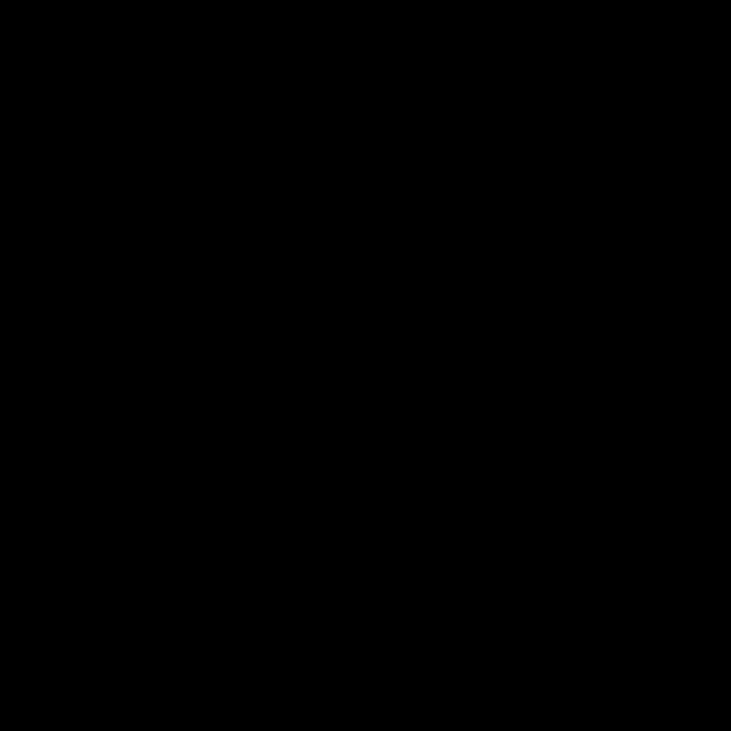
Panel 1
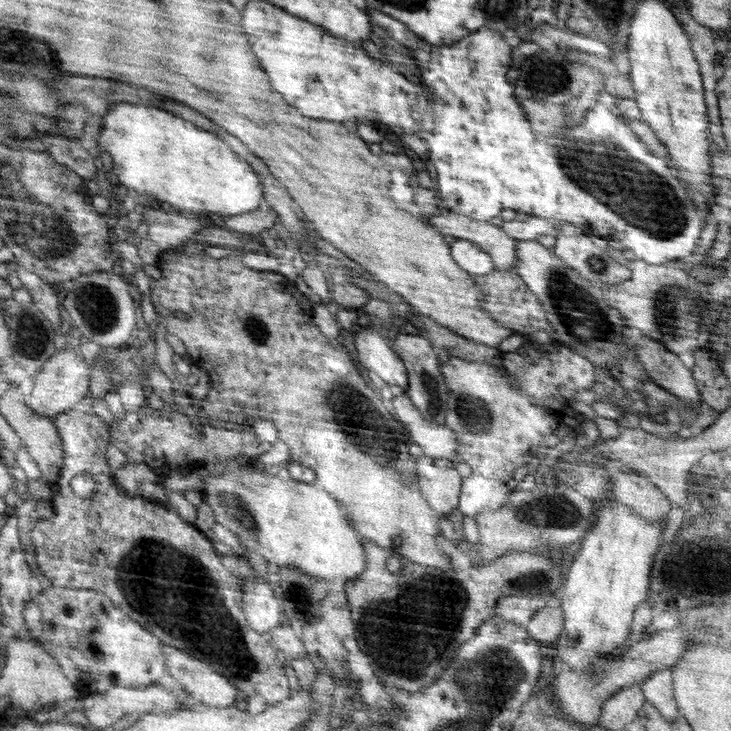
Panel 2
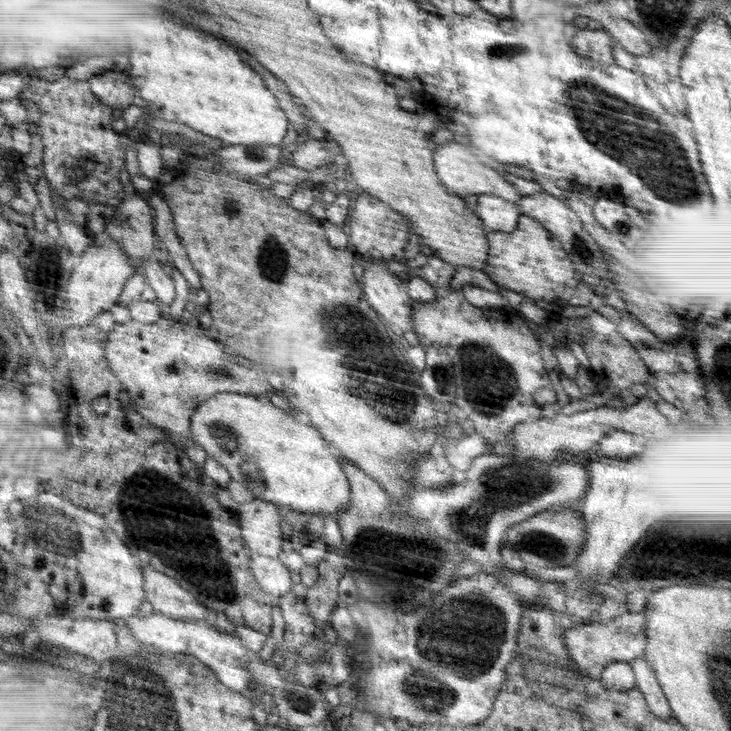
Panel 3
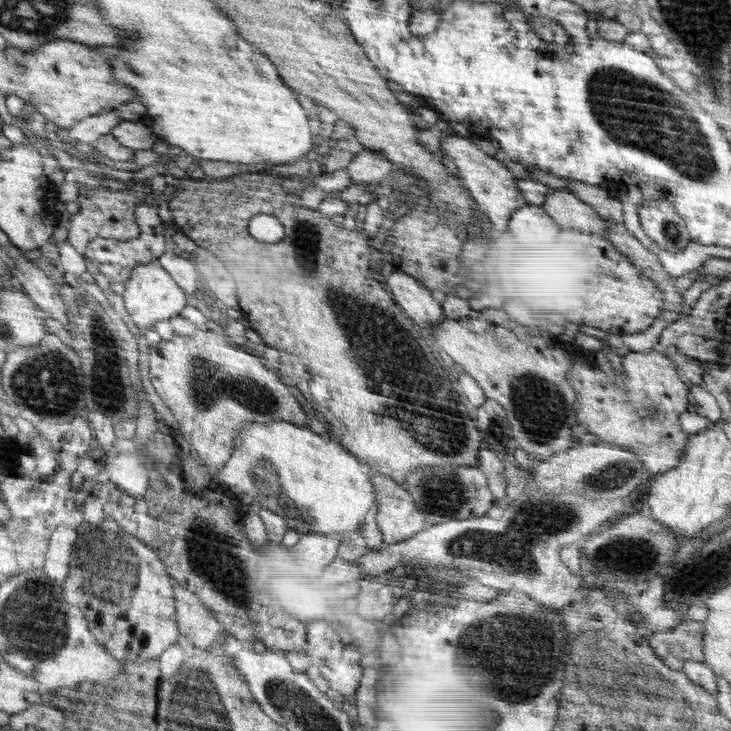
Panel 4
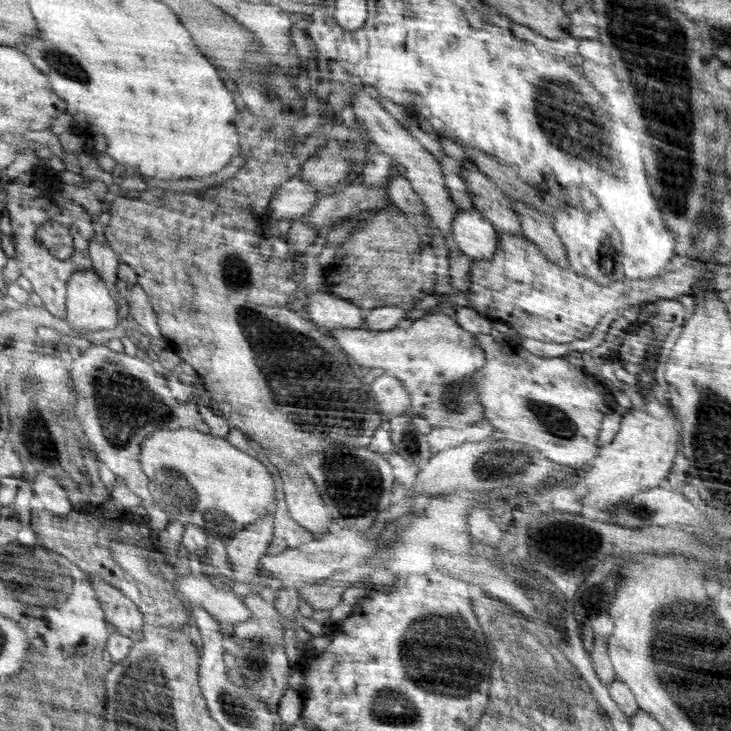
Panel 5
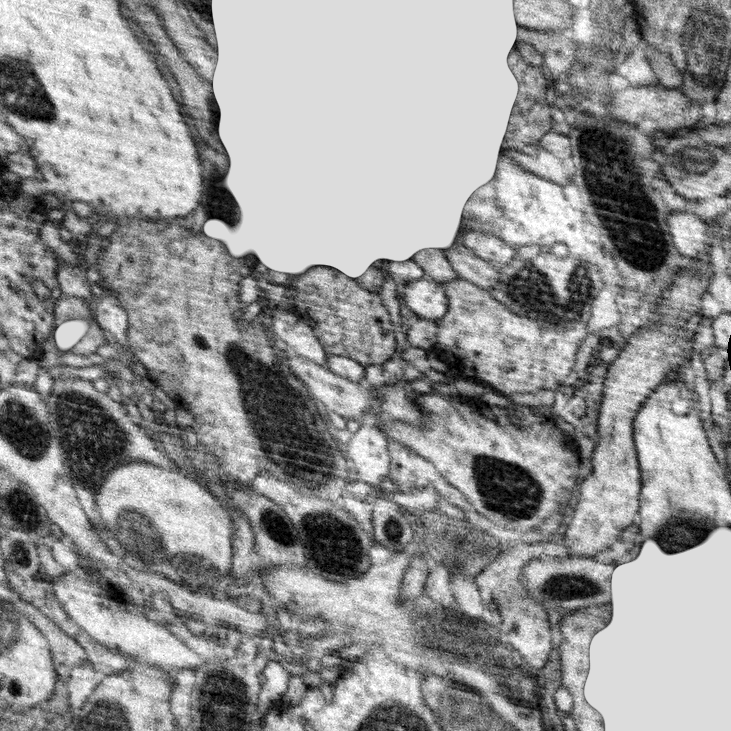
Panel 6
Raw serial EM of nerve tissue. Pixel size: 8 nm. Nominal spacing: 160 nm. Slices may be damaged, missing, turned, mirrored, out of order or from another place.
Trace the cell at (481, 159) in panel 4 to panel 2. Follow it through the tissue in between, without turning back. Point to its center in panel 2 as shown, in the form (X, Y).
(504, 249)

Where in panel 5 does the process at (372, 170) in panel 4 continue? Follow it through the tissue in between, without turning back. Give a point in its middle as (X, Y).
(326, 168)

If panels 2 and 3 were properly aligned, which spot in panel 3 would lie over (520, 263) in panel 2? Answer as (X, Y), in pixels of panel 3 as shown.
(548, 226)

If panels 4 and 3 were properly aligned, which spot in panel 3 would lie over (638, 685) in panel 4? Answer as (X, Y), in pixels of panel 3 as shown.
(565, 681)

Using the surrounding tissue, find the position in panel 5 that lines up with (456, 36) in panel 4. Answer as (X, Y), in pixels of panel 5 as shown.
(393, 20)

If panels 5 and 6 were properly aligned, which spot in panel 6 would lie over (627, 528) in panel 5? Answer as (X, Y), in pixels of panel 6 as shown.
(593, 601)

